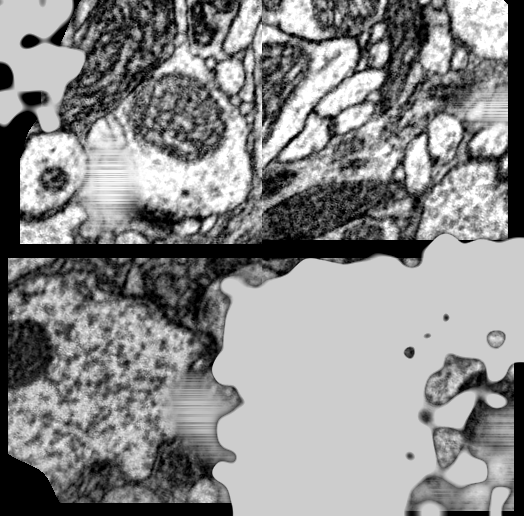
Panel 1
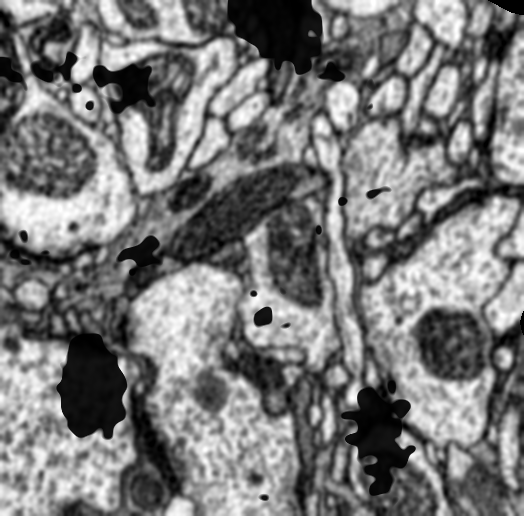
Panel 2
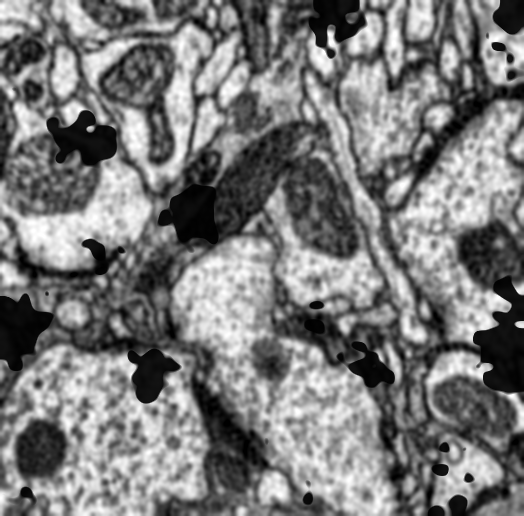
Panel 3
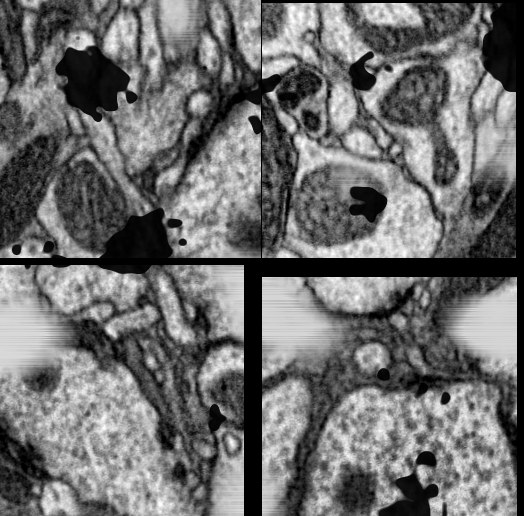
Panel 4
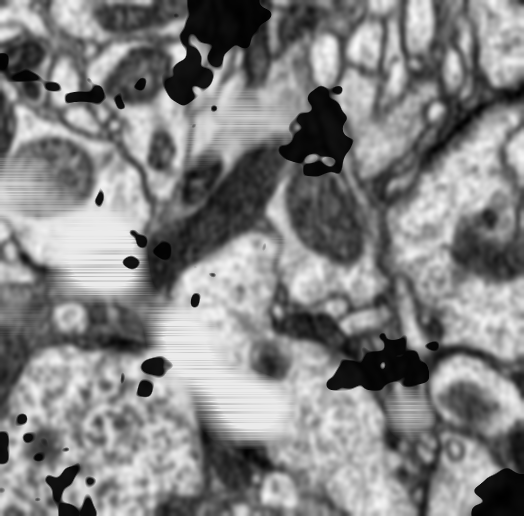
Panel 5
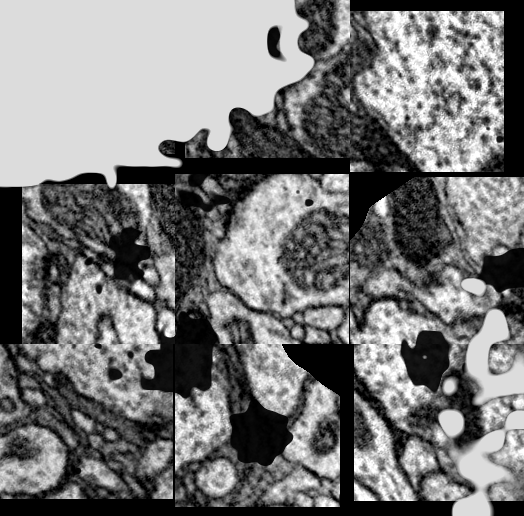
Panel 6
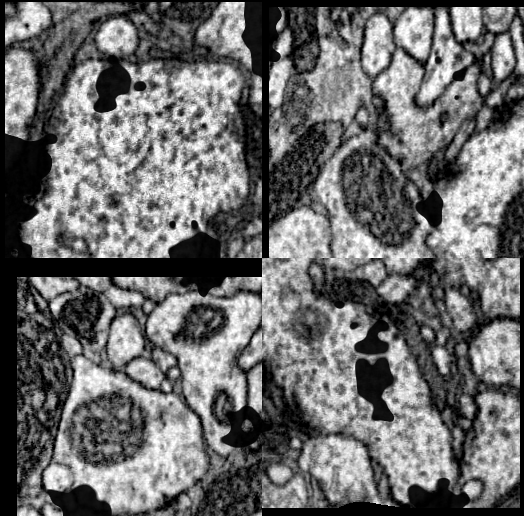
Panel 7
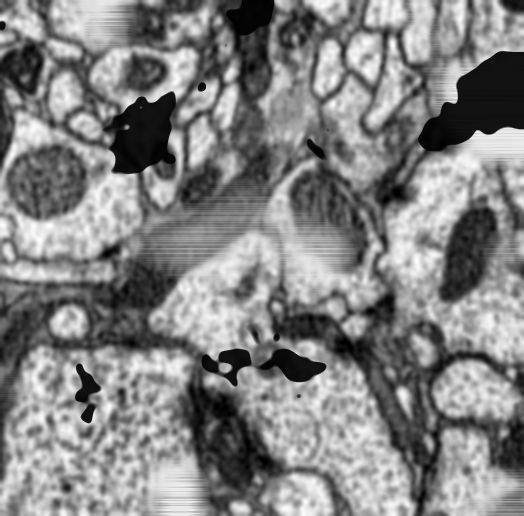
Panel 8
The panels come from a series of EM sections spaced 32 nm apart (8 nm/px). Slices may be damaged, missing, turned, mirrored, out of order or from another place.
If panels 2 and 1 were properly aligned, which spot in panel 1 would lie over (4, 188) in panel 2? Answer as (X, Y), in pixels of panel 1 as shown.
(129, 138)

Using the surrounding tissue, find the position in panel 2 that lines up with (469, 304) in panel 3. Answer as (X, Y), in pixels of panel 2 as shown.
(417, 387)

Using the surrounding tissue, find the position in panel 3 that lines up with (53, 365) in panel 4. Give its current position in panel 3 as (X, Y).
(284, 355)

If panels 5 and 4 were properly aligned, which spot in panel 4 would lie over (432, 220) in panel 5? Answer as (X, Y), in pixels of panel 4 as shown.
(204, 209)

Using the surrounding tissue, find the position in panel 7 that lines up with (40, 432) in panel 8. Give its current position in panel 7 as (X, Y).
(88, 148)

